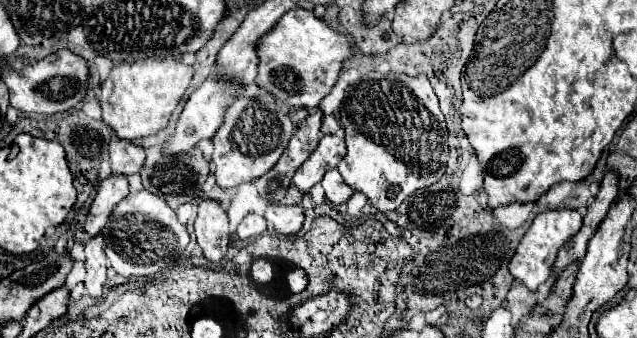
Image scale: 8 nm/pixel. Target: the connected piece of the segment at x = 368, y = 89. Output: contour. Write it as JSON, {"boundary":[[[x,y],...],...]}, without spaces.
{"boundary":[[[365,73],[355,83],[347,85],[345,99],[339,107],[339,121],[345,129],[345,143],[347,143],[347,155],[339,163],[339,173],[343,175],[345,183],[363,193],[371,205],[377,211],[393,211],[397,209],[403,199],[417,189],[427,189],[435,181],[443,177],[447,171],[447,129],[445,129],[445,117],[439,109],[437,95],[427,79],[425,73],[409,77],[399,73]]]}

